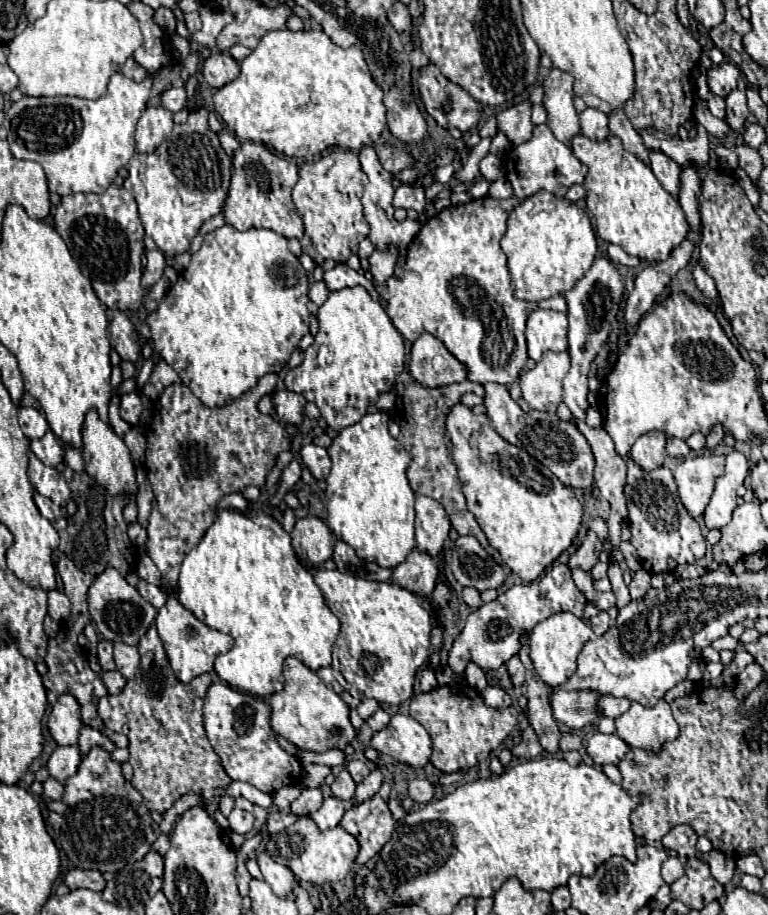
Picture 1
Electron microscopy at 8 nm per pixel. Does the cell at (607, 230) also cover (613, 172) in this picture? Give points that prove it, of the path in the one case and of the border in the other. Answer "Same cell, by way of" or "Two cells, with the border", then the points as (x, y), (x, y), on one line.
Same cell, by way of (610, 229), (612, 188)

